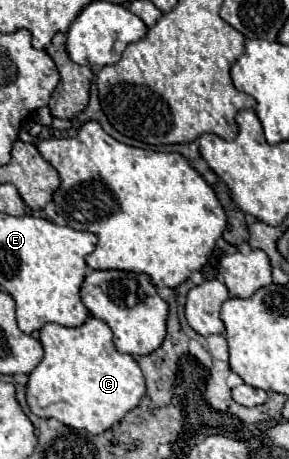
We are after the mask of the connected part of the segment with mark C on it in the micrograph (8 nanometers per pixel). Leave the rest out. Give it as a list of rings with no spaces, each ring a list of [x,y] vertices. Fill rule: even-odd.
[[[90,318],[78,328],[46,324],[40,330],[40,342],[44,346],[44,358],[30,374],[26,386],[28,406],[40,418],[56,418],[70,428],[86,430],[90,434],[102,434],[112,424],[118,424],[130,410],[134,410],[146,394],[146,380],[138,362],[130,354],[120,354],[114,348],[110,326],[98,318]]]

